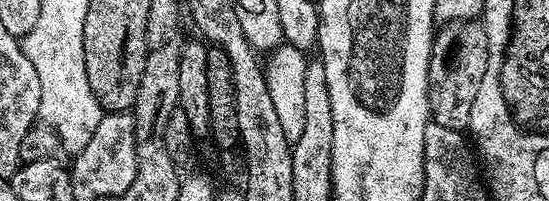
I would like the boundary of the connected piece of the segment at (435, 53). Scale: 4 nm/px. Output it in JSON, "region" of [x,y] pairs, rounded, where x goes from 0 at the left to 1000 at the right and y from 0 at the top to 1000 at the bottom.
{"region":[[[863,100],[863,149],[816,149],[809,124],[805,139],[812,154],[812,169],[800,144],[791,174],[791,209],[783,224],[783,313],[780,318],[780,498],[783,502],[783,582],[794,617],[809,617],[809,637],[823,637],[825,647],[849,657],[856,642],[860,517],[867,498],[867,458],[874,458],[874,398],[882,398],[882,338],[889,338],[889,179],[885,174],[883,124],[871,100]]]}

